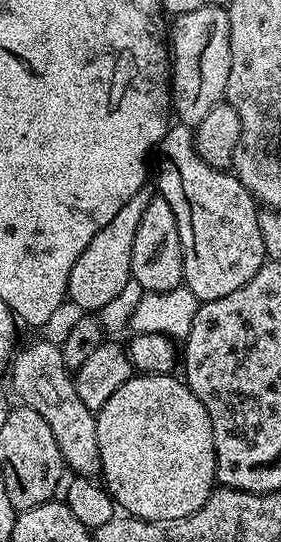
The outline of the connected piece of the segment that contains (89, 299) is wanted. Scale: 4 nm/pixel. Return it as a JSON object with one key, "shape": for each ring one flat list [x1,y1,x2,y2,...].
{"shape":[[145,190,136,192,131,202,127,202,127,206,123,206,123,210,119,210,119,214,115,214,115,218,111,218,111,222,107,222,107,226,103,226,95,238,91,238,87,250,79,254,79,262,75,262,71,270,67,293,68,303,81,308,77,310,89,314,100,313,101,308,111,302,111,298,123,294,123,286,127,286,133,274,131,246,135,246,135,230,139,230,139,218,143,218,143,210,147,210,151,199,150,193,147,193]]}

